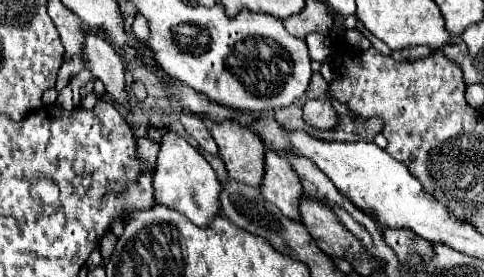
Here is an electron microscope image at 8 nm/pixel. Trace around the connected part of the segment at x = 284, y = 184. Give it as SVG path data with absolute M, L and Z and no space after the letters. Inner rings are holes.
M269 148L265 154L265 176L263 176L261 194L271 204L275 204L287 218L301 222L299 220L299 202L305 196L303 184L299 182L299 176L295 172L291 172L287 158L275 154Z

